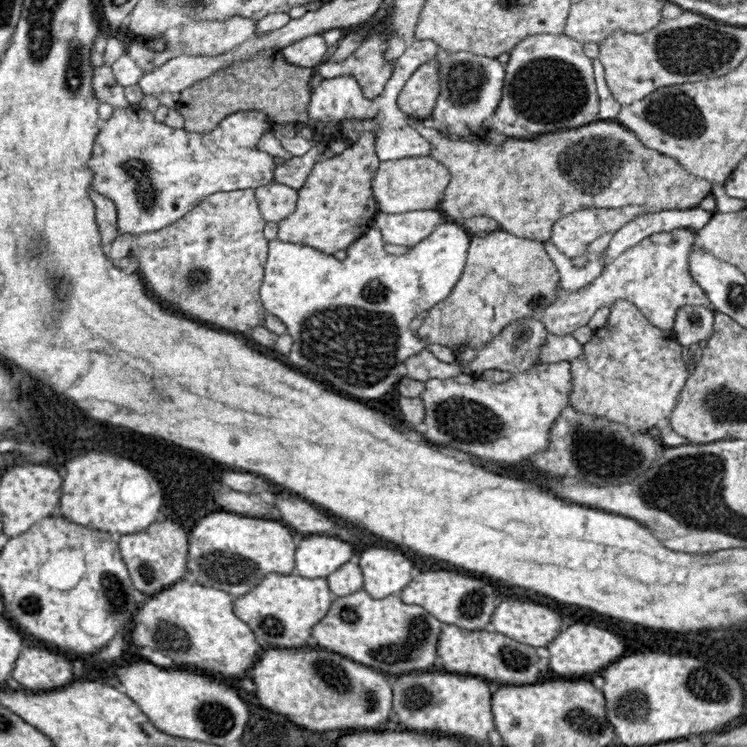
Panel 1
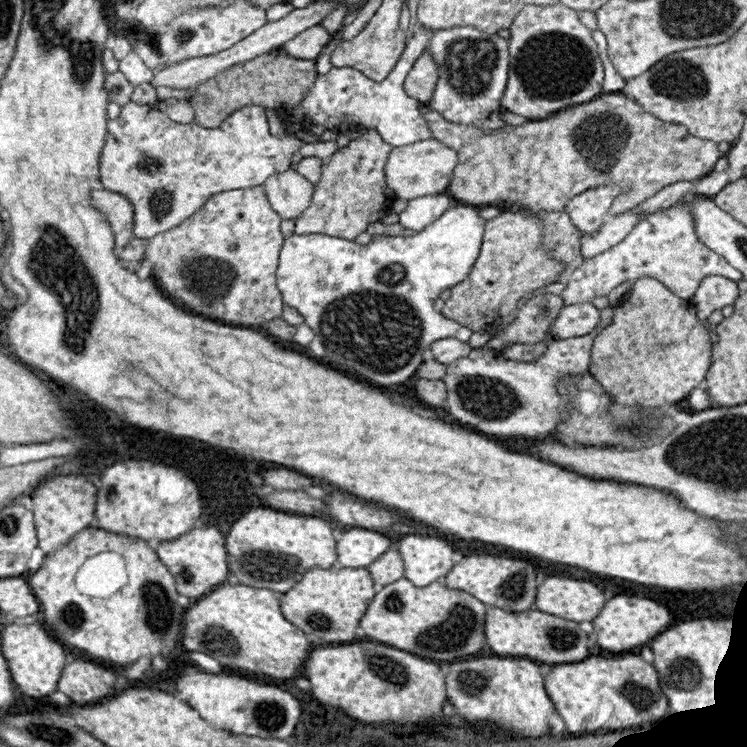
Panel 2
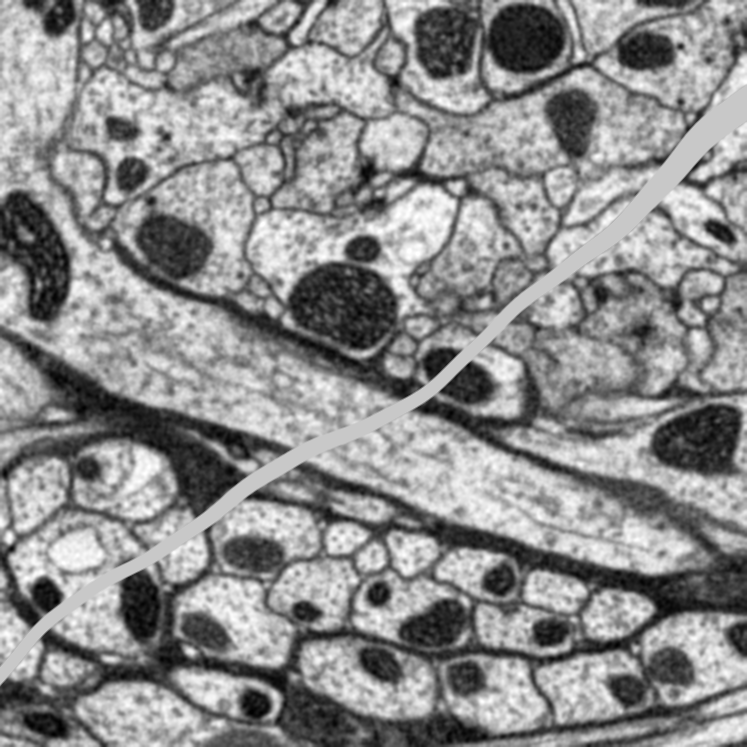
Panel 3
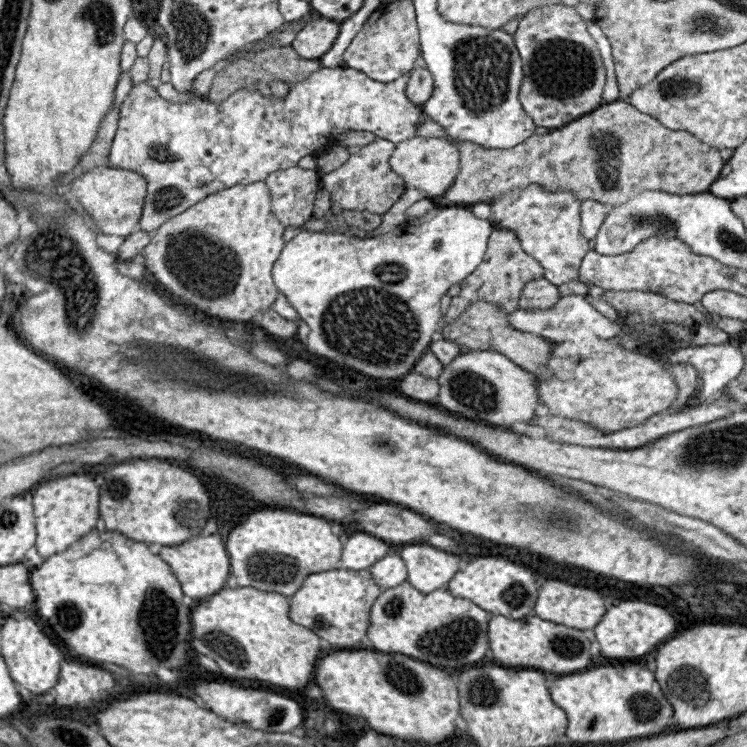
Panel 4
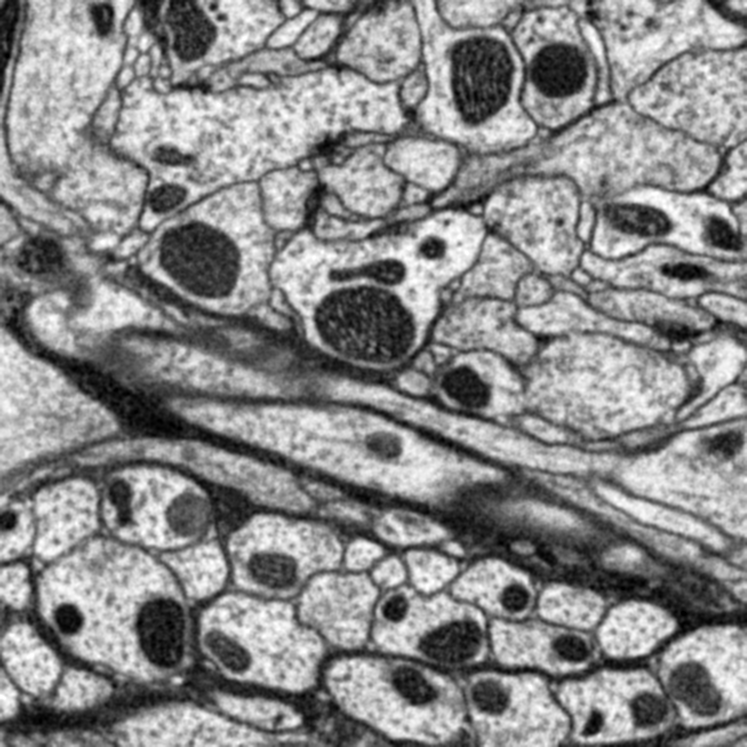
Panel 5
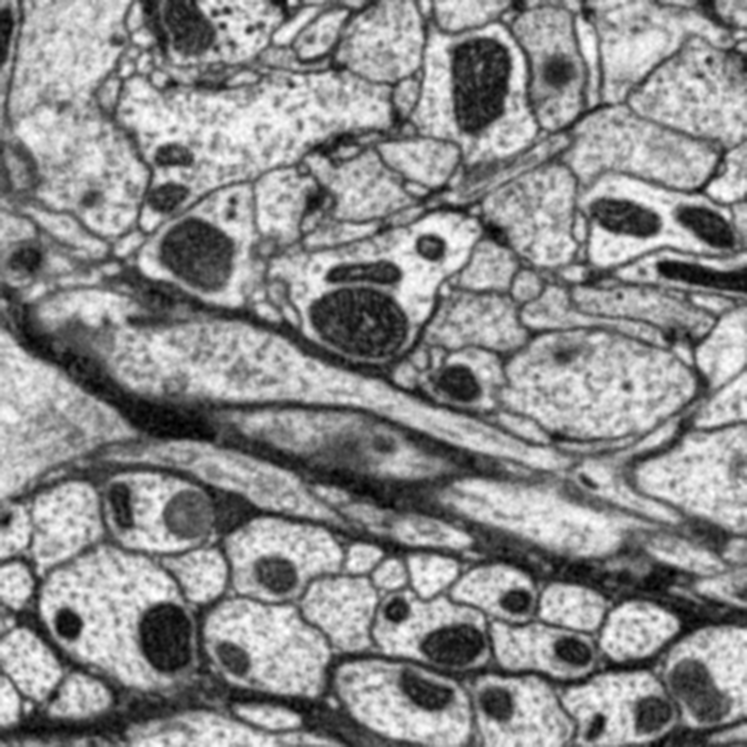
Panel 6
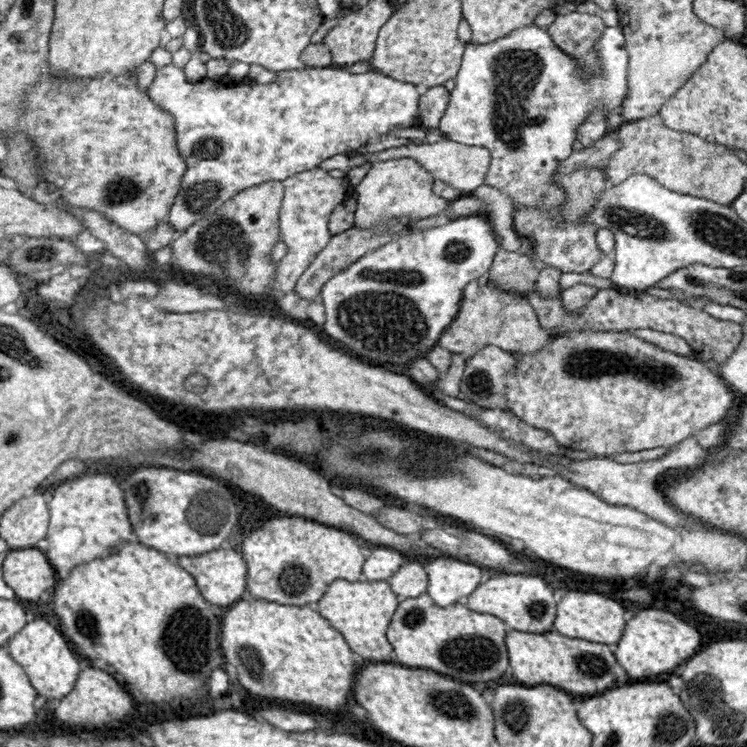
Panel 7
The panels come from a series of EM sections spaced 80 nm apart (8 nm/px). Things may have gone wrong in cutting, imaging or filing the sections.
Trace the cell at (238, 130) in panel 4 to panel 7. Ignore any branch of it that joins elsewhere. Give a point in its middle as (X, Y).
(232, 133)

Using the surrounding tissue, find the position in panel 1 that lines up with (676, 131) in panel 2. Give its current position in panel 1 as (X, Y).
(664, 163)

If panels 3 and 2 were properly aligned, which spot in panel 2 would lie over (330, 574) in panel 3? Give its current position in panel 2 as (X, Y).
(347, 586)

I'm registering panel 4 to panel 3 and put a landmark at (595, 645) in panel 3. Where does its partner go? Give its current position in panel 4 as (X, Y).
(608, 659)

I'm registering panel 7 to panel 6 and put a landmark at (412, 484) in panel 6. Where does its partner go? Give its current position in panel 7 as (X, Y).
(434, 489)

